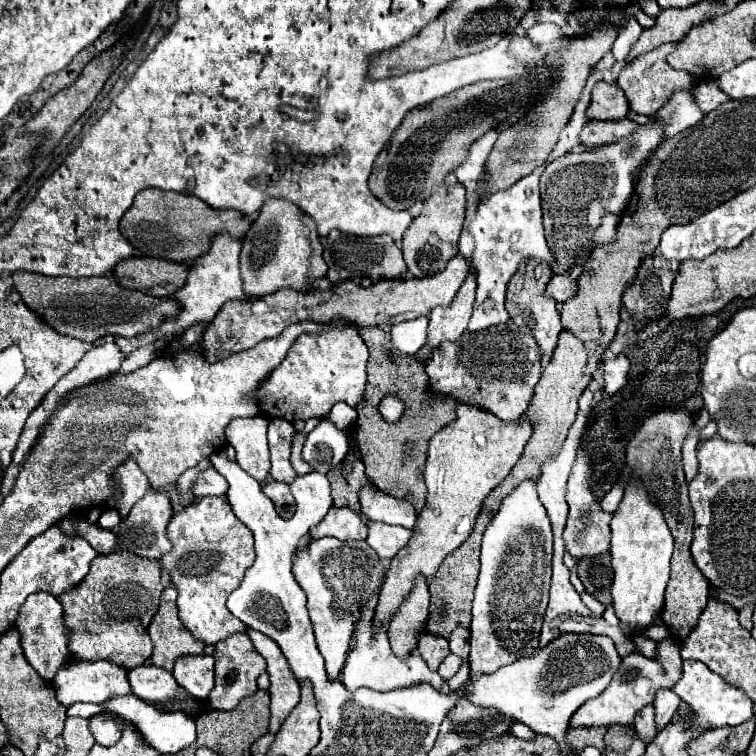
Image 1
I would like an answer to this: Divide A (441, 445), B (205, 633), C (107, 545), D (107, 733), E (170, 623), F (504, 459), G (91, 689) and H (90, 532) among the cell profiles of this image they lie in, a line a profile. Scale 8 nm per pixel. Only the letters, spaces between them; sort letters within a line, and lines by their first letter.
A F
B
C H
D
E
G

